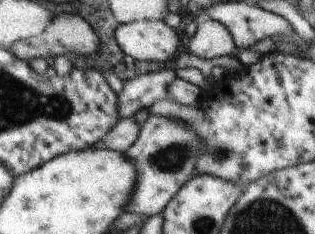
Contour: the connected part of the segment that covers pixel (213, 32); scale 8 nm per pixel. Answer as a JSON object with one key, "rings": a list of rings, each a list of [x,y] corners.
{"rings":[[[204,18],[189,41],[188,53],[201,59],[215,59],[231,55],[235,48],[233,35],[223,23]]]}

